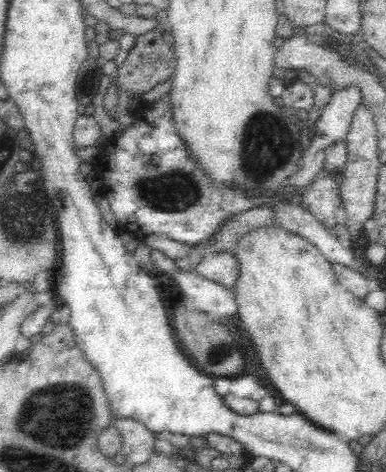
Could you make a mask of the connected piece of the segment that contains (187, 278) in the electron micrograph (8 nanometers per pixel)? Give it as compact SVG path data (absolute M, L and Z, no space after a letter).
M193 270L175 272L173 279L175 279L175 282L181 288L183 299L197 311L205 312L209 316L216 318L238 314L234 288L225 288L211 280L202 278L200 275L194 273Z

